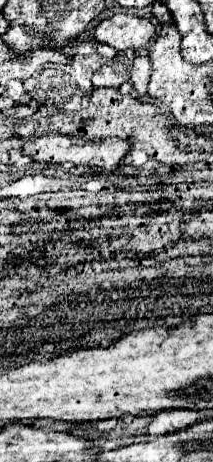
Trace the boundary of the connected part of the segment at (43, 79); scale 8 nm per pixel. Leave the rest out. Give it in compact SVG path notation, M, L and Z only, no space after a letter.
M81 41L77 45L79 51L77 55L71 57L69 63L47 63L43 69L39 69L37 73L33 73L27 81L25 81L25 89L27 93L39 103L39 105L53 105L57 109L67 109L67 111L79 111L89 103L93 85L91 85L91 75L97 71L97 67L101 67L107 59L111 59L117 51L105 43L99 41Z

